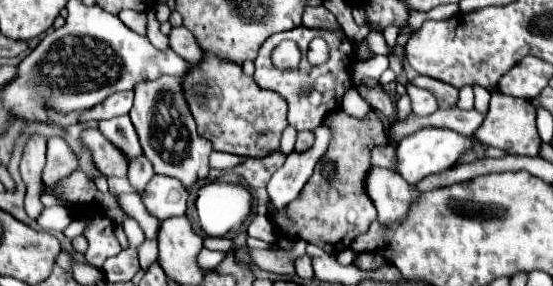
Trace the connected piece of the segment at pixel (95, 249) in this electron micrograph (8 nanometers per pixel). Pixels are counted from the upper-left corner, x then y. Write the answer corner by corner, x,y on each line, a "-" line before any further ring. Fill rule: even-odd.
91,206
91,214
85,212
85,220
89,222
85,236
89,240
89,248
85,252
87,264
101,268
103,262
121,252
121,244
113,234
113,222
103,216
97,206

